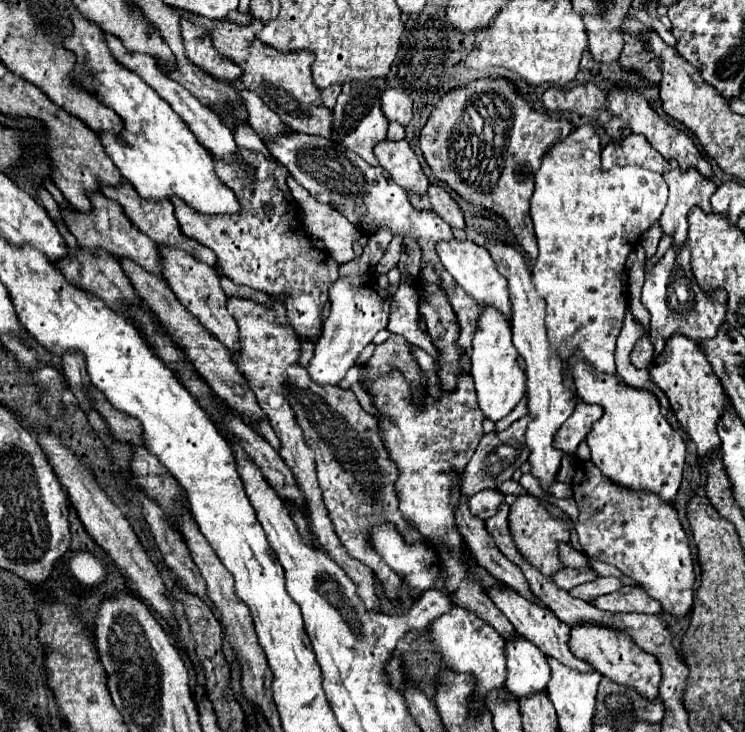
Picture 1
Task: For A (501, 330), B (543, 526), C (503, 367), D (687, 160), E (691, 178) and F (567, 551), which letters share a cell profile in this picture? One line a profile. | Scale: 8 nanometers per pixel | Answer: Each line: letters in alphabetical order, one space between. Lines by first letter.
A C
B
D
E
F

